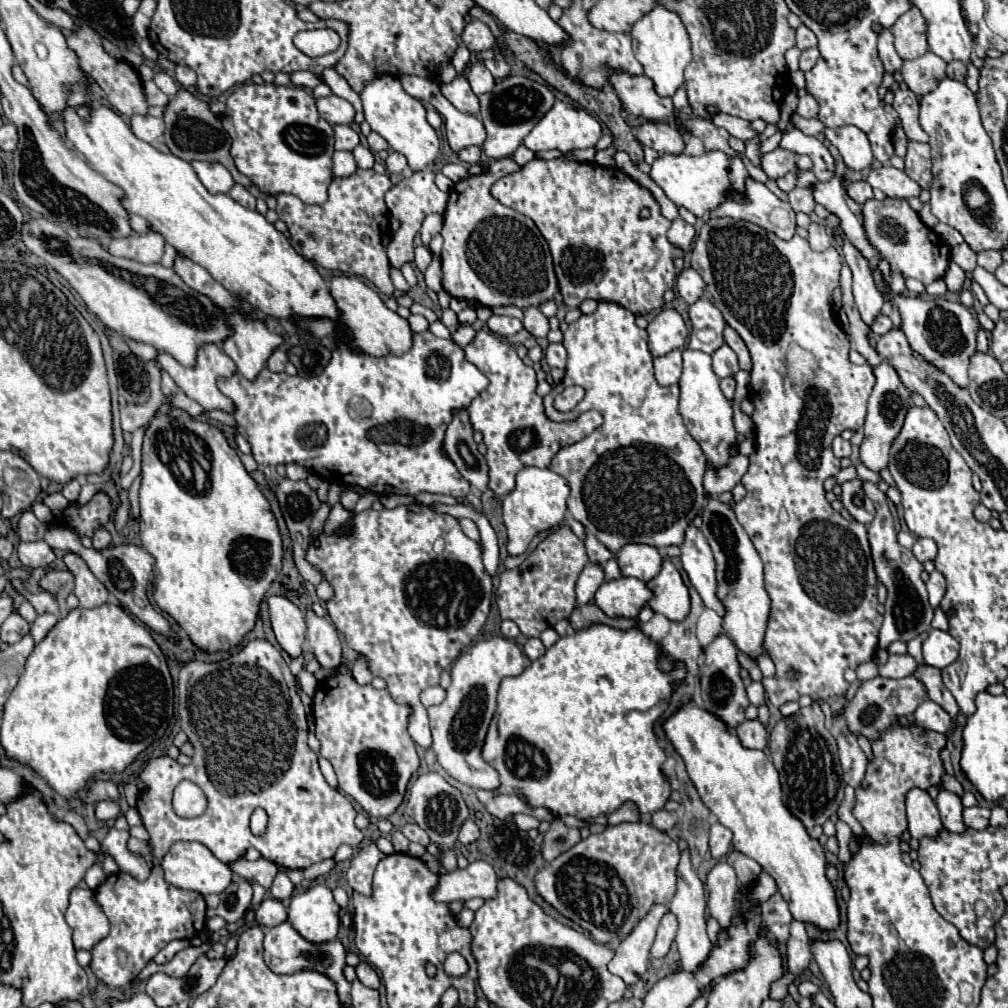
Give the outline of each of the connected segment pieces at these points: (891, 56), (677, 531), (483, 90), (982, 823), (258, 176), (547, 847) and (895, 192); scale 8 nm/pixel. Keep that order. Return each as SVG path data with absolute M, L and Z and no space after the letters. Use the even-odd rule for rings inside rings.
M885 28L881 34L879 34L879 56L883 60L883 66L887 72L895 72L901 68L903 60L899 58L895 46L893 46L893 32L889 28Z
M599 302L599 308L593 314L583 314L579 320L569 324L565 332L565 350L569 352L569 360L559 390L577 384L585 390L585 398L571 412L559 412L553 406L557 390L553 388L551 394L543 398L545 414L555 422L575 420L587 410L597 410L603 416L599 430L593 430L587 438L573 446L565 446L551 462L551 470L571 482L571 496L567 500L569 514L579 520L591 536L599 538L599 542L603 542L613 554L631 542L641 542L655 548L671 544L679 546L683 542L685 528L693 522L703 500L707 498L703 490L707 462L679 414L679 386L661 386L655 380L647 332L637 328L633 312L615 302Z
M473 62L465 76L467 76L467 80L469 80L469 84L471 84L471 88L473 88L473 92L477 96L491 92L493 86L495 86L495 80L493 80L491 72L483 64L479 64L479 62Z
M973 806L963 810L963 820L973 830L985 830L989 826L989 808Z
M243 84L239 86L237 90L233 90L227 98L227 108L225 112L221 114L221 122L223 122L223 128L227 130L227 134L231 136L231 156L235 160L235 166L241 174L245 174L257 188L259 192L263 192L265 196L277 196L277 194L293 194L297 198L301 198L305 204L323 204L327 200L327 188L333 180L333 174L331 174L331 156L333 156L333 128L331 124L321 118L321 114L317 112L317 106L315 106L315 98L303 90L303 88L297 88L297 86L281 86L281 88L275 88L273 84Z
M553 820L551 828L545 834L545 842L541 846L541 854L545 862L555 860L559 854L567 852L571 846L575 846L581 840L577 828L567 828L563 822Z
M881 166L877 170L871 170L867 182L873 188L885 192L885 196L889 198L911 198L911 196L919 196L921 192L917 182L913 182L903 170L897 170L893 166Z

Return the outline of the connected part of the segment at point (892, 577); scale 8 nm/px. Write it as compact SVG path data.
M865 482L863 488L867 490L867 496L873 500L875 510L877 510L875 520L867 526L867 534L869 534L871 558L873 558L873 566L877 572L877 580L879 580L879 584L883 584L887 588L885 616L883 616L883 624L879 630L879 646L887 648L895 640L907 642L907 640L927 632L931 628L933 608L927 600L925 582L919 576L923 572L923 564L913 556L913 552L909 548L903 548L897 542L897 532L893 526L893 514L887 506L887 496L871 482Z

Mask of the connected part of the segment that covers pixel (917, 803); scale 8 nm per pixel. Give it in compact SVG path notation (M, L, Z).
M909 790L905 804L909 812L909 832L913 838L937 838L943 832L939 810L925 790Z

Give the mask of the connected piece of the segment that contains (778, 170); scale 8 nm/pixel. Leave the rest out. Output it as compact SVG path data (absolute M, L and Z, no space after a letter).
M775 148L773 152L765 154L761 158L761 168L765 170L765 174L769 178L781 178L787 172L795 170L795 162L797 162L797 154L791 150L783 150L783 148Z

